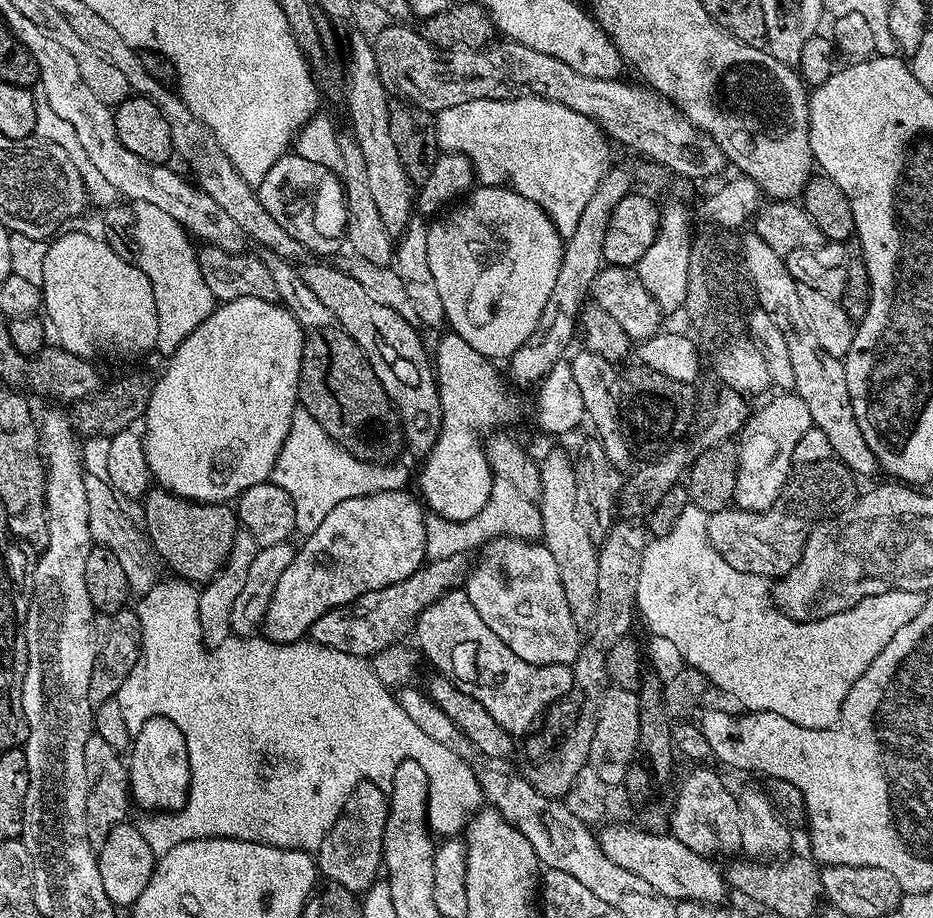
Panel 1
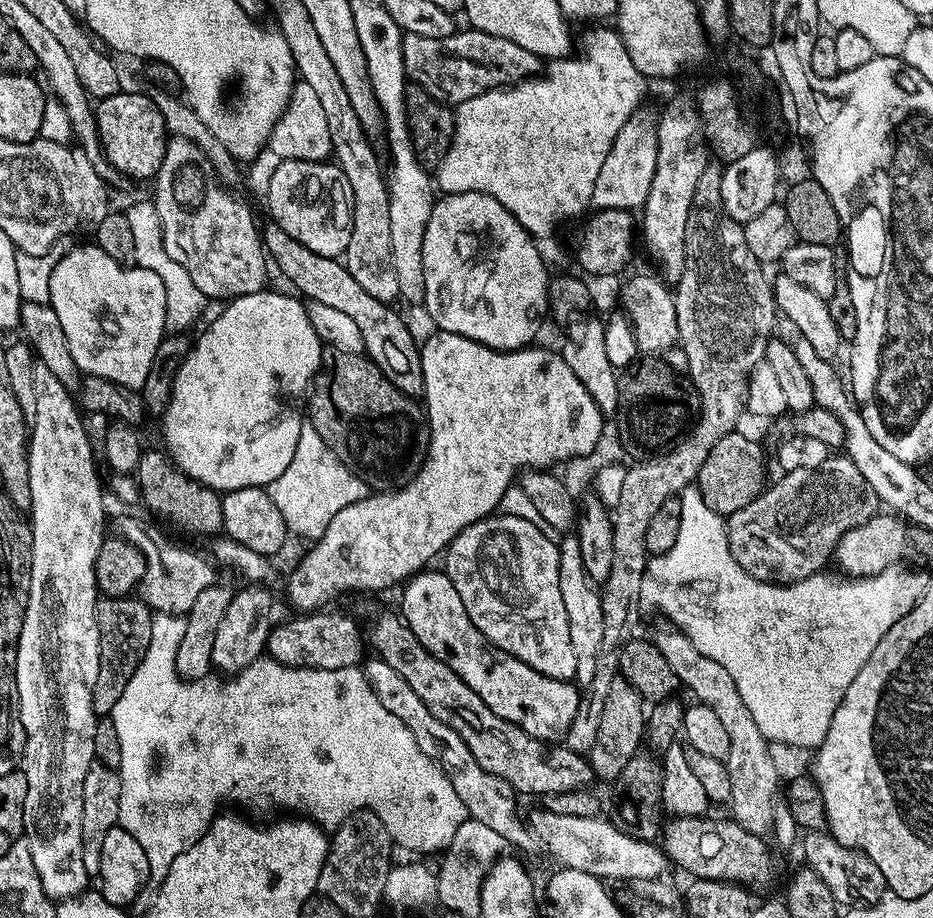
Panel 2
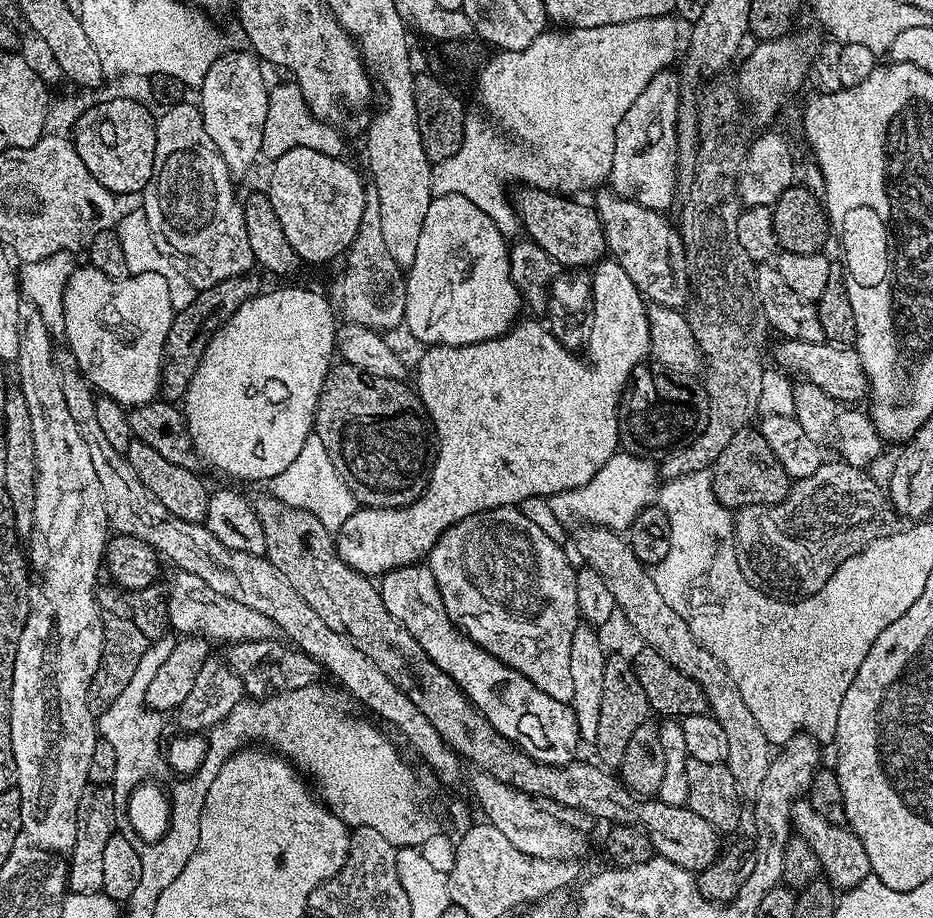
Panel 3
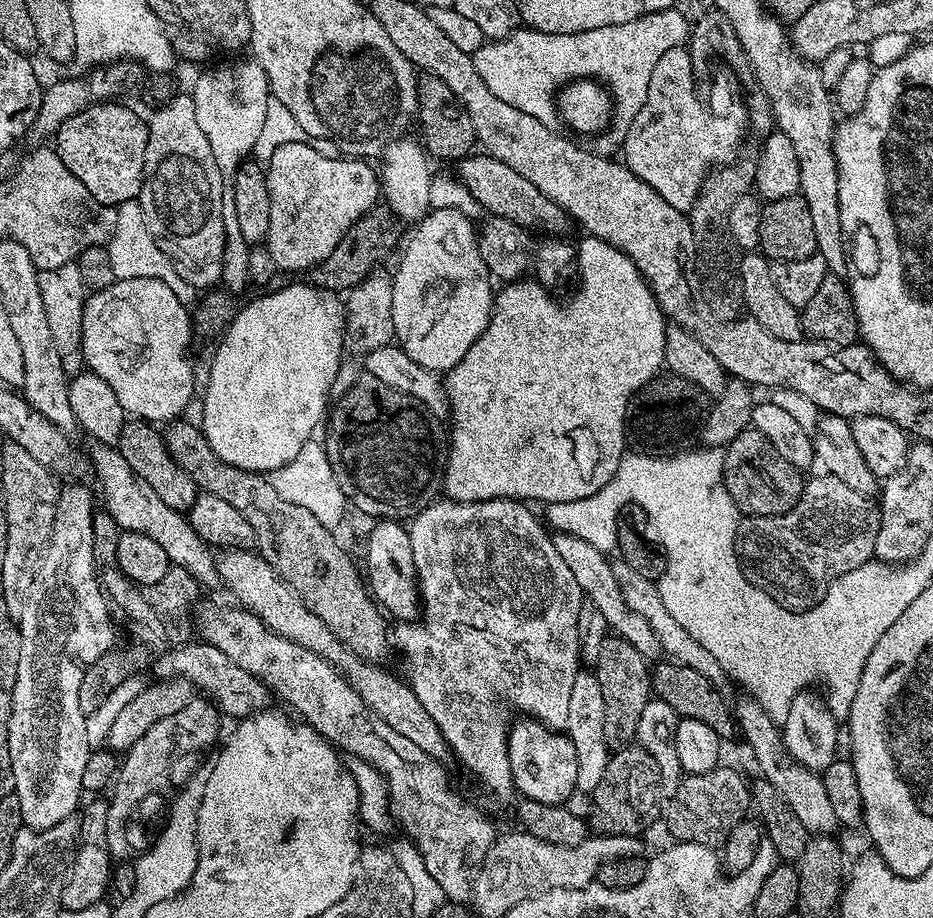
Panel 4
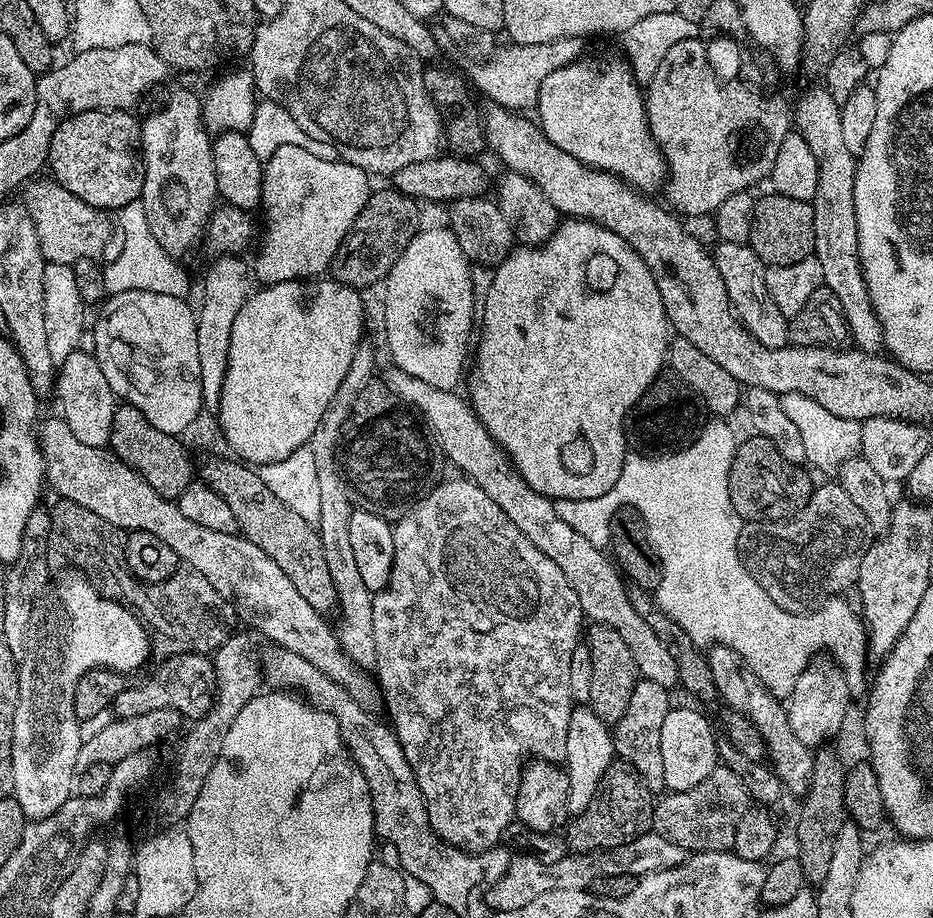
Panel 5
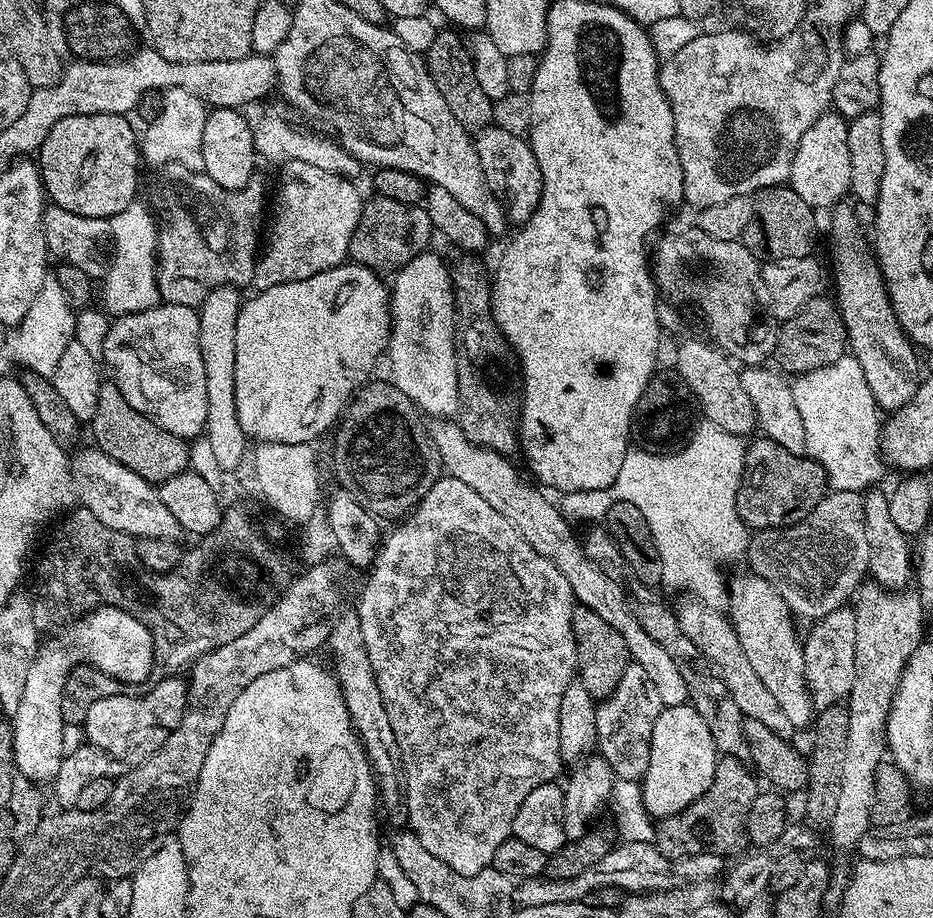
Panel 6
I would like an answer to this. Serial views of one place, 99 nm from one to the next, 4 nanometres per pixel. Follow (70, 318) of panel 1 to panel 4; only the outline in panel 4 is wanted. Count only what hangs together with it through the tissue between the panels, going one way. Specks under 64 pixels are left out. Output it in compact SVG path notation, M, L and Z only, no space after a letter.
M153 276L118 278L110 286L93 291L84 301L80 352L88 363L85 364L87 371L105 380L118 396L125 413L137 420L171 422L187 413L184 411L192 395L198 392L192 364L187 360L192 340L194 320L189 305L181 302L166 282Z

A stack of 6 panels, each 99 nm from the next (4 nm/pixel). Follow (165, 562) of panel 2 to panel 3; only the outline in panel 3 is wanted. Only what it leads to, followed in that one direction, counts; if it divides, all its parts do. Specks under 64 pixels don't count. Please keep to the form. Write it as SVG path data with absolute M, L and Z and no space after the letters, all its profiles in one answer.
M177 571L175 575L176 581L166 588L168 623L173 633L203 634L212 642L225 640L228 646L249 640L270 640L277 635L276 623L266 618L266 614L258 614L258 610L250 610L250 606L242 606L242 602L234 602L234 598L226 598L210 590L210 586L194 574Z

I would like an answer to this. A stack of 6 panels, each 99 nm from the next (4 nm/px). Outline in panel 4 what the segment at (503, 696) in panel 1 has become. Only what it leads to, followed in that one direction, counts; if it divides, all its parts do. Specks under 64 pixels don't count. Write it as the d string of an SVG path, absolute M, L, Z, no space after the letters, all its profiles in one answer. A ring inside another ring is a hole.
M377 519L376 524L368 532L368 545L364 548L364 564L368 567L366 572L366 587L373 600L389 617L397 616L397 621L412 622L421 615L422 605L420 602L420 586L416 582L414 570L413 551L410 550L410 538L407 527L395 520ZM518 720L508 733L508 757L515 791L521 792L519 795L523 799L536 804L567 805L578 782L578 756L574 754L574 742L570 742L567 734L548 728L538 720Z

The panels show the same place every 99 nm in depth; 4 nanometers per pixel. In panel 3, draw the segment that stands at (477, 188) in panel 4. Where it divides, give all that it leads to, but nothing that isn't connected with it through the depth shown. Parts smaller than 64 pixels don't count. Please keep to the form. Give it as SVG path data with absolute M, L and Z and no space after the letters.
M541 188L519 189L521 192L514 196L516 214L520 217L520 227L523 235L532 240L550 258L560 264L564 270L584 270L605 259L608 252L608 243L600 215L596 213L591 203L579 204L579 199L569 198L559 192L547 192Z

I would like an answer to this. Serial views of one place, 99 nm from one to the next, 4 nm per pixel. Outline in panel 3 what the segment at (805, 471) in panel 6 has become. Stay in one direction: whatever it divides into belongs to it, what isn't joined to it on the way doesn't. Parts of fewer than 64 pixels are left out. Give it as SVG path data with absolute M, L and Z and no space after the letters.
M759 427L743 428L734 438L730 438L726 450L718 454L710 469L712 489L723 508L739 510L746 506L759 504L777 504L786 498L786 494L793 486L792 477L782 470L782 462L774 455L774 450L762 438Z

